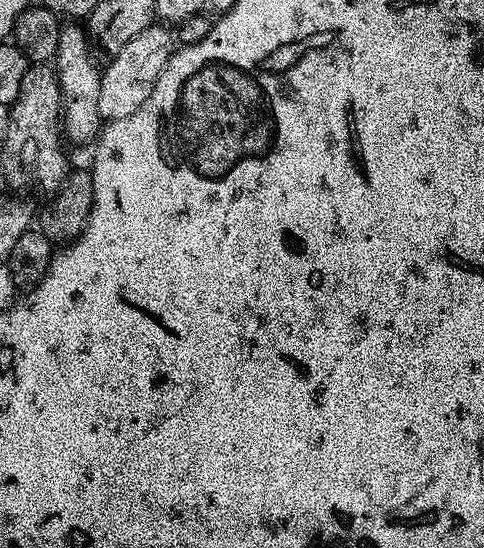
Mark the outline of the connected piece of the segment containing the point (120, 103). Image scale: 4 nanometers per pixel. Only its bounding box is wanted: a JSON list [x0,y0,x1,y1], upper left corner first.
[99,24,175,122]

